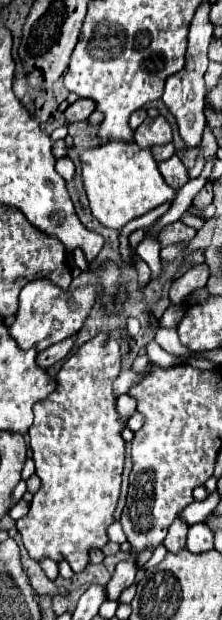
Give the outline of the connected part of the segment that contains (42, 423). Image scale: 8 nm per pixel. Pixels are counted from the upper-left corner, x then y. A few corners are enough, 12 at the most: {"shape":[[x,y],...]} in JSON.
{"shape":[[121,352],[67,358],[29,430],[35,492],[17,530],[73,572],[107,544],[121,490]]}

